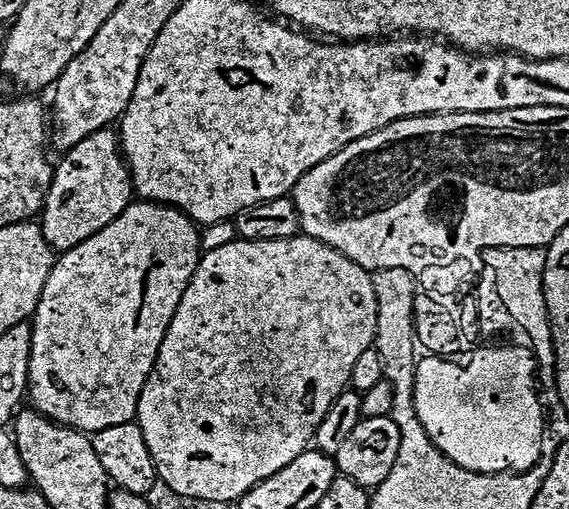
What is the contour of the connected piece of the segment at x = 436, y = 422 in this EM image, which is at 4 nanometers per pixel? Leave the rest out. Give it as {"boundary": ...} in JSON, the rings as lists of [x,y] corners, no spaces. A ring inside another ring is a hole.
{"boundary":[[[502,343],[496,349],[489,352],[480,353],[476,356],[476,361],[471,365],[461,365],[456,359],[437,360],[436,368],[433,371],[417,370],[414,379],[414,407],[416,408],[416,417],[422,423],[426,435],[456,465],[464,469],[469,469],[475,473],[523,473],[524,470],[536,464],[542,456],[540,444],[546,441],[546,414],[542,408],[542,402],[538,396],[538,381],[536,376],[536,358],[532,355],[532,350],[527,344],[521,343],[520,346],[508,345]]]}

